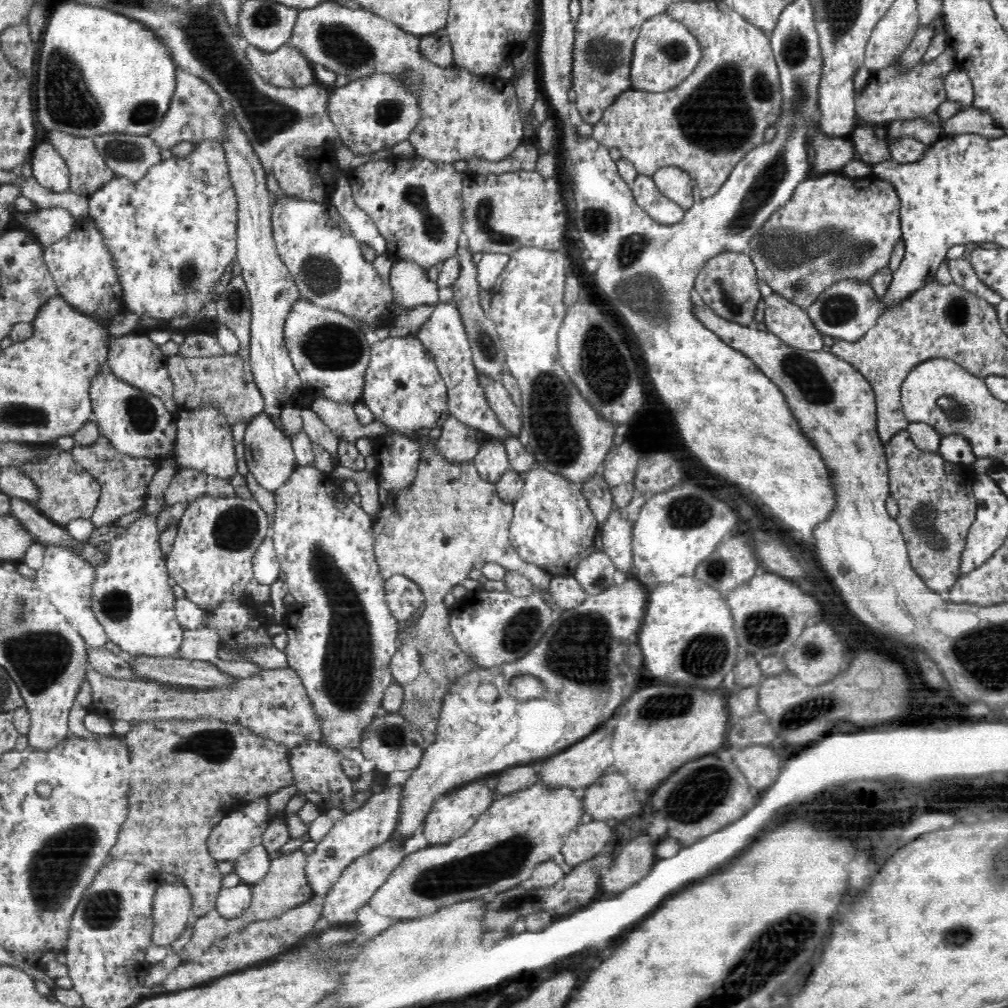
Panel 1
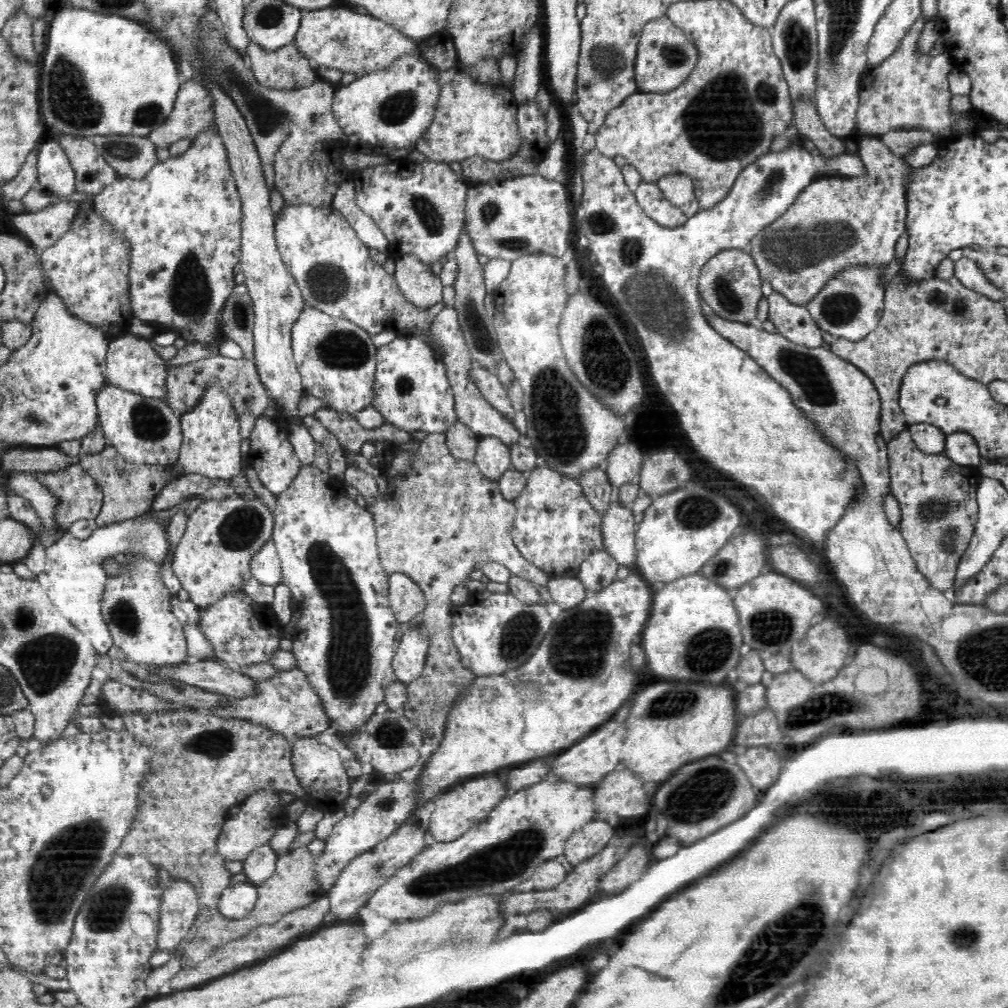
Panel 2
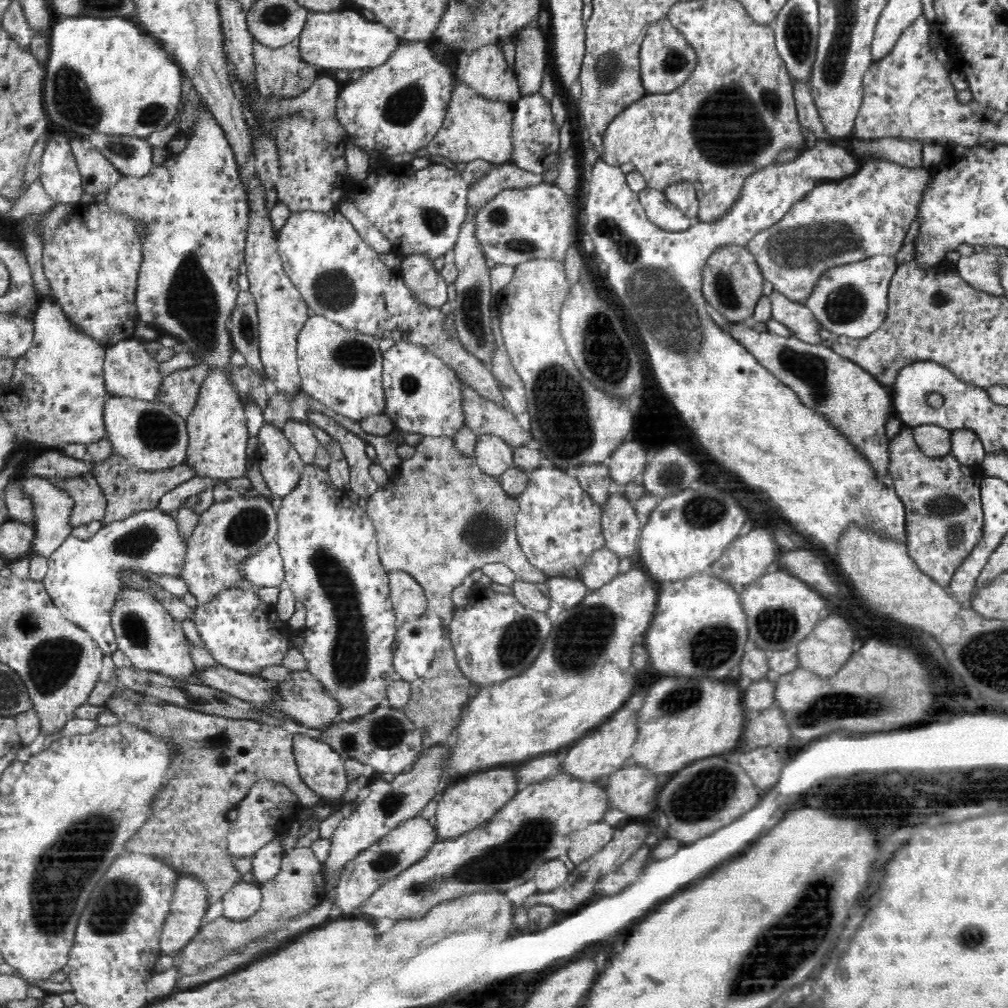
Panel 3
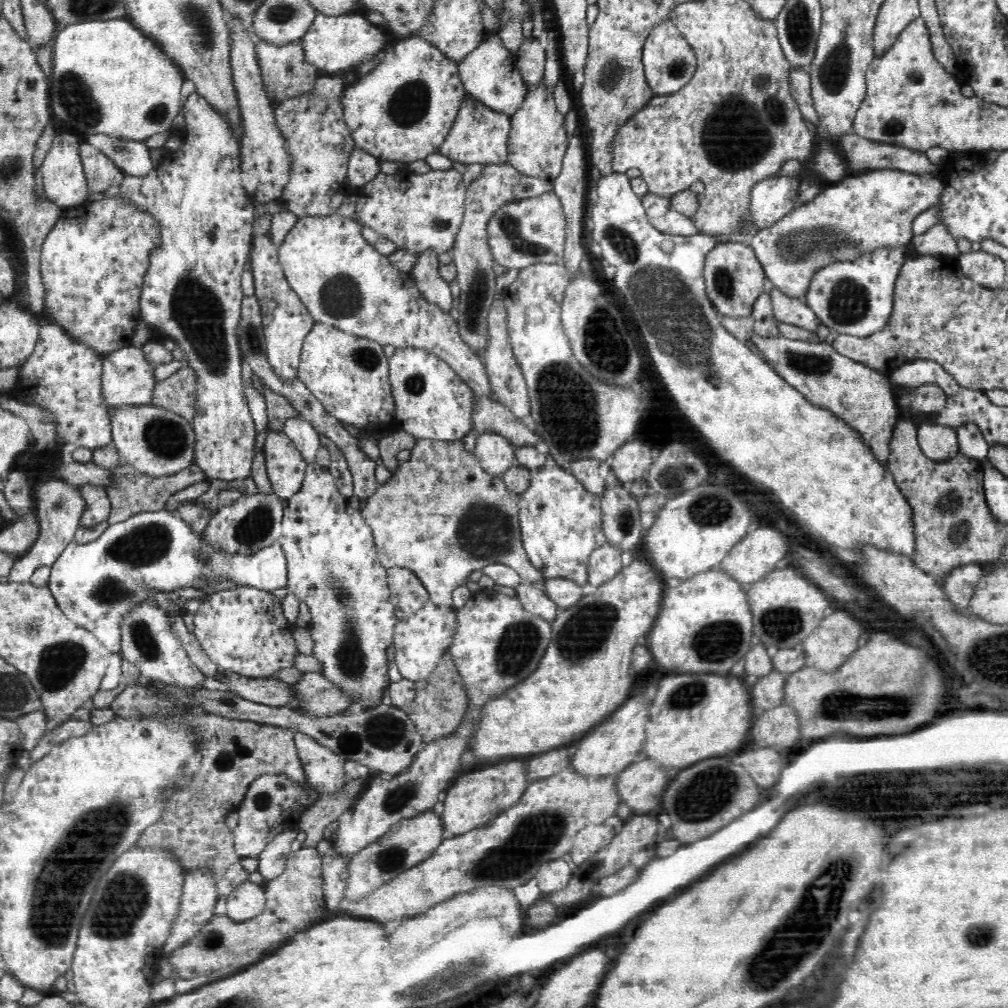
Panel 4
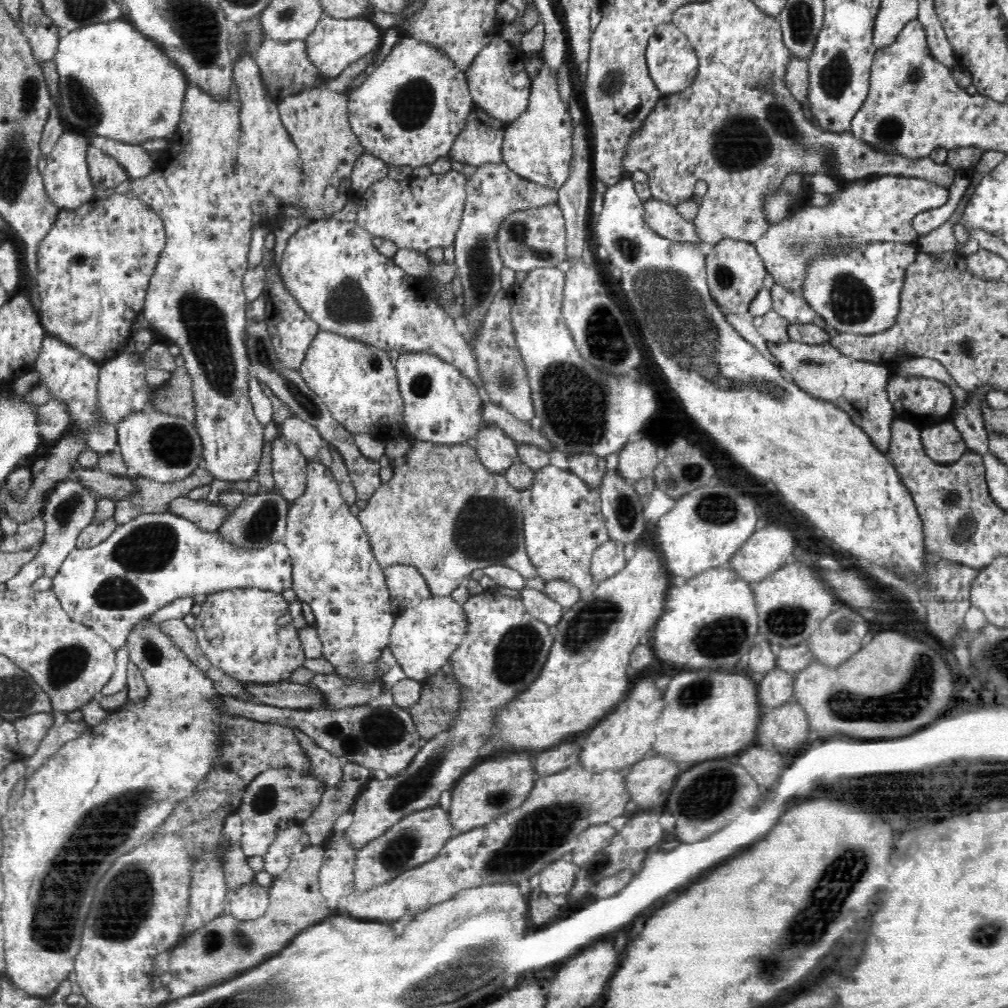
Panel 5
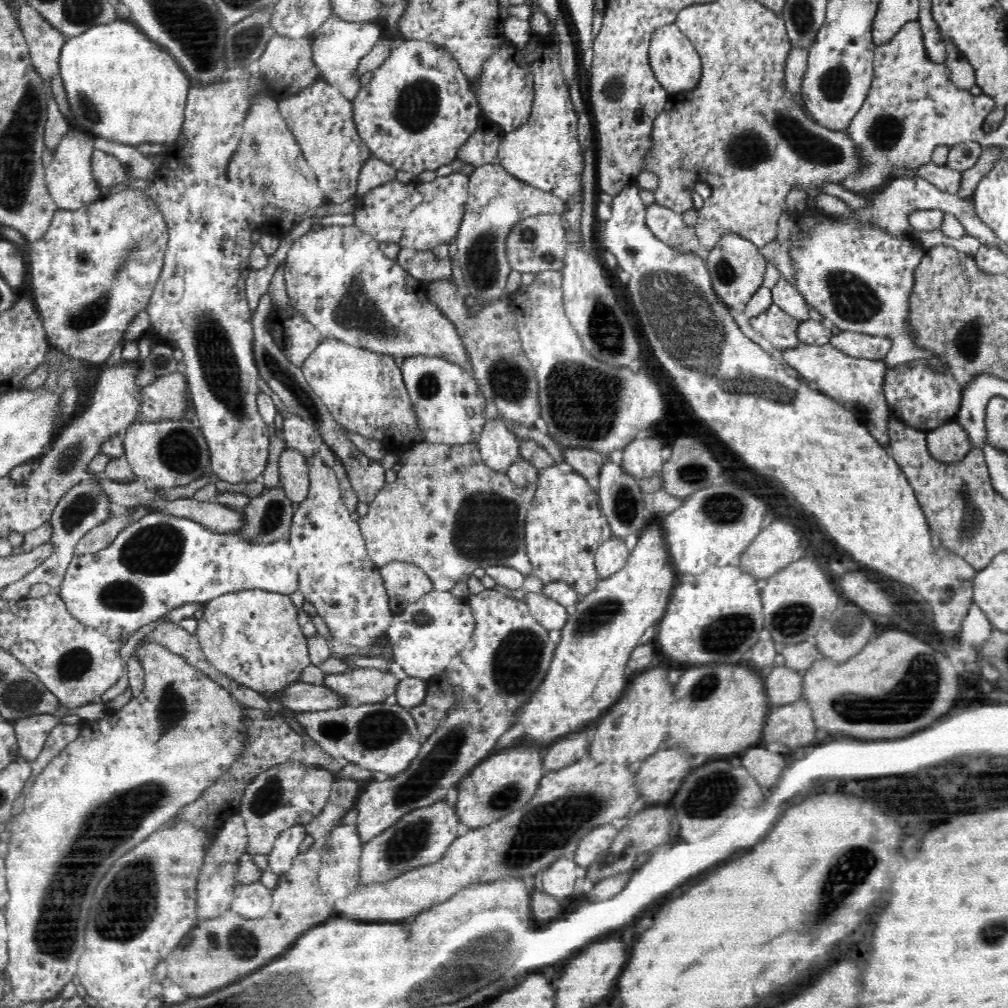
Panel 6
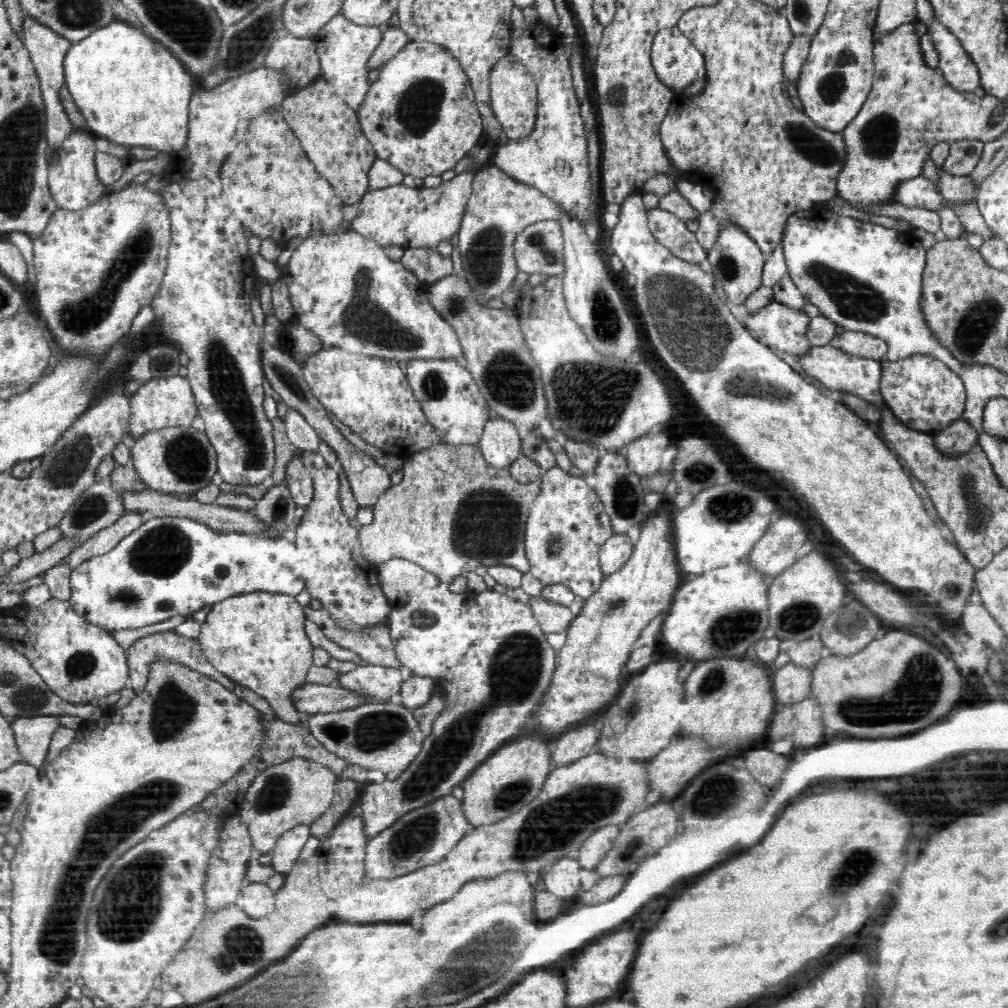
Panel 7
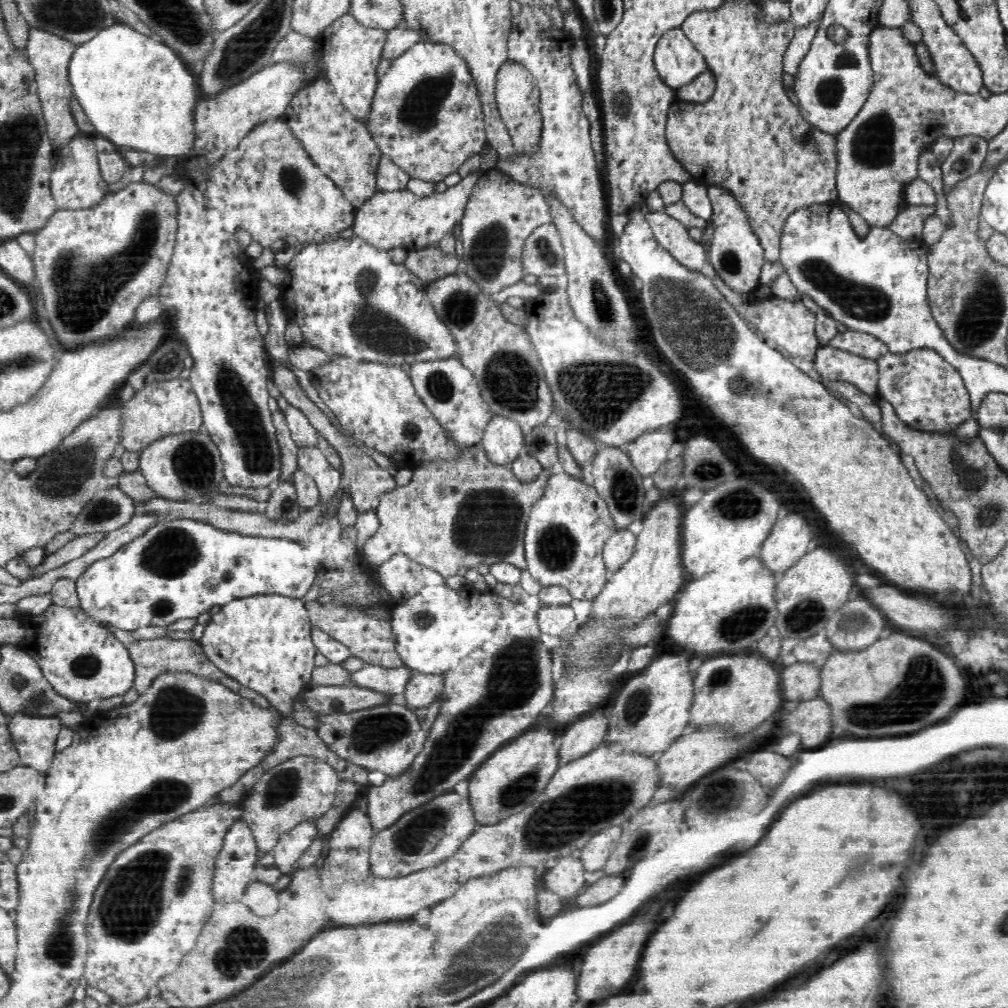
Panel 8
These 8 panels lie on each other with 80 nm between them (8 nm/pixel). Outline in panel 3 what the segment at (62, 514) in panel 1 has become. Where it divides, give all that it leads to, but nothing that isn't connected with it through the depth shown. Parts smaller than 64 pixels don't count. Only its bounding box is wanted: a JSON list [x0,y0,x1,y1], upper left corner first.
[50,475,107,527]

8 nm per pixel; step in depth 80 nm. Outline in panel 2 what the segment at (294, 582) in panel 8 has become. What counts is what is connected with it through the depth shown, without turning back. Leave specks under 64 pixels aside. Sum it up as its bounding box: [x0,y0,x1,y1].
[36,517,283,655]

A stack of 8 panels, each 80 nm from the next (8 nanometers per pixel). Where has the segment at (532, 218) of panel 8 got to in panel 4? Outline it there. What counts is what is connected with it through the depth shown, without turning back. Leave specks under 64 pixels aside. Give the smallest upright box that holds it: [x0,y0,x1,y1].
[450,163,554,351]

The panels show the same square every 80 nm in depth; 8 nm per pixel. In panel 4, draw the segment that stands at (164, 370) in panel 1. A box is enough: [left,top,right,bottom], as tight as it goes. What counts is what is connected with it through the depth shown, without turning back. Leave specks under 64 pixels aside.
[101,345,154,410]

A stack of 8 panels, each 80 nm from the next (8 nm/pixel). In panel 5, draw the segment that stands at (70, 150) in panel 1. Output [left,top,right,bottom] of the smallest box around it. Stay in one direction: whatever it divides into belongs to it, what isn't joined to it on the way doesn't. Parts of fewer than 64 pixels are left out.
[86,145,131,190]

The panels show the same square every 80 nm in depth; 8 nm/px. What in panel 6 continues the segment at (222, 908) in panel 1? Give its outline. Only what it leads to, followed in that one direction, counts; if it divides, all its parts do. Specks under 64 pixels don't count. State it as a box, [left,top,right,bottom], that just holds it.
[230,881,272,919]

